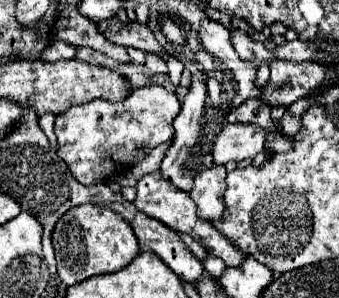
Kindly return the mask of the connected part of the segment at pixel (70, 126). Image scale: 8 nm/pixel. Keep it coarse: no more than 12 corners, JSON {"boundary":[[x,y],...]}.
{"boundary":[[161,85],[55,119],[59,155],[103,183],[173,137],[181,103]]}

